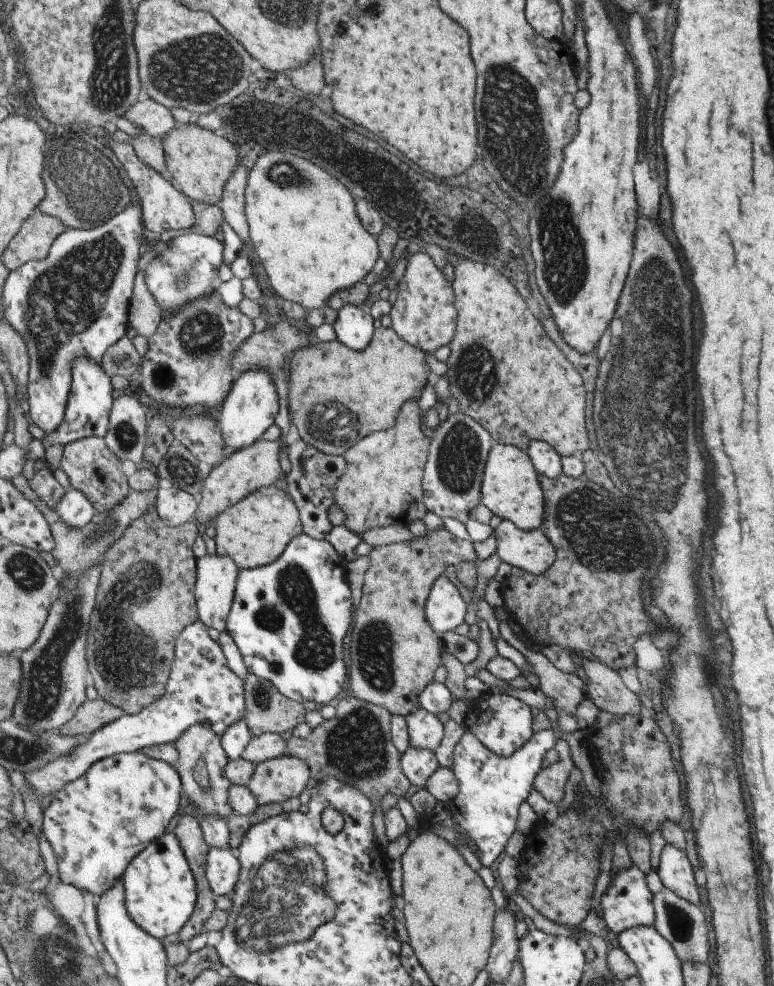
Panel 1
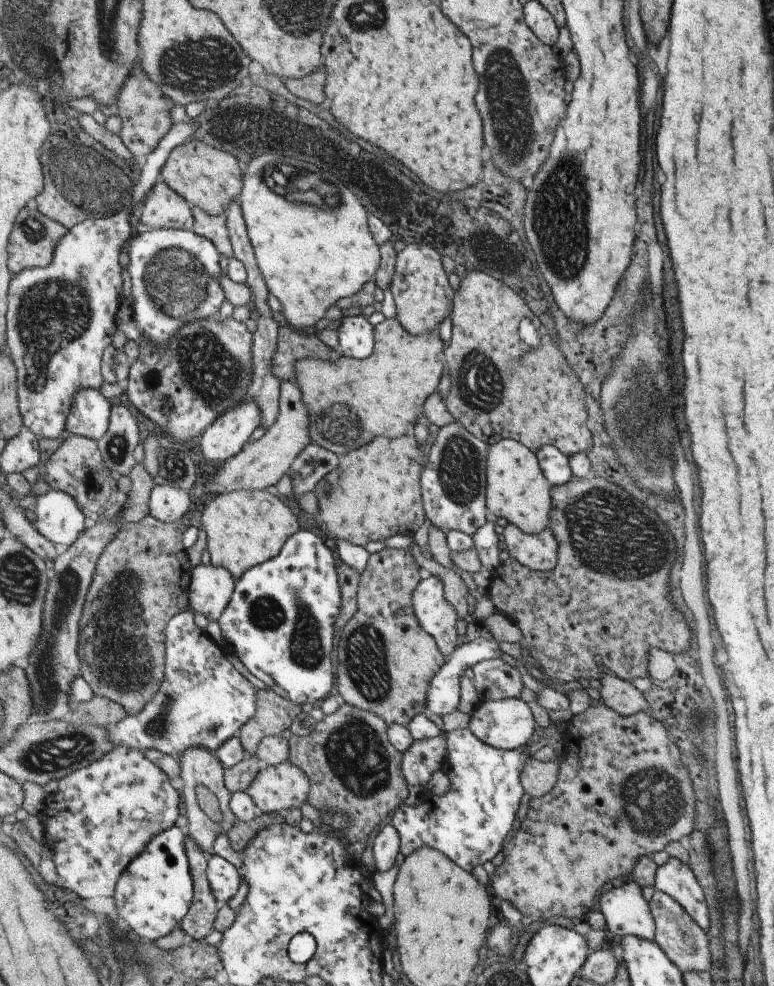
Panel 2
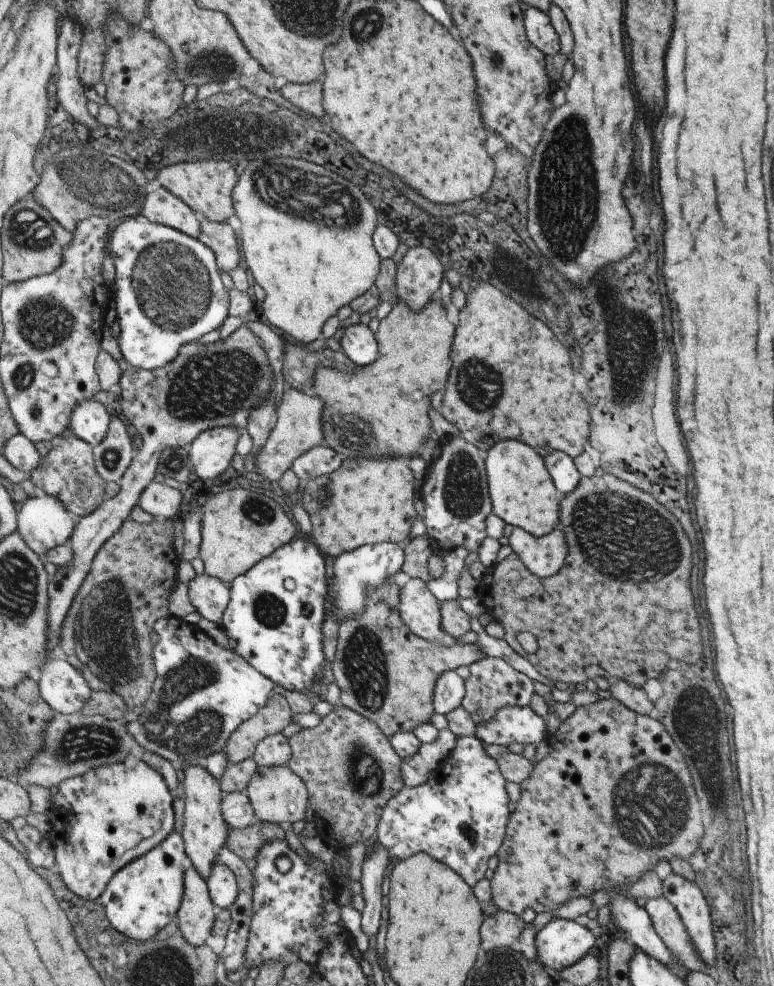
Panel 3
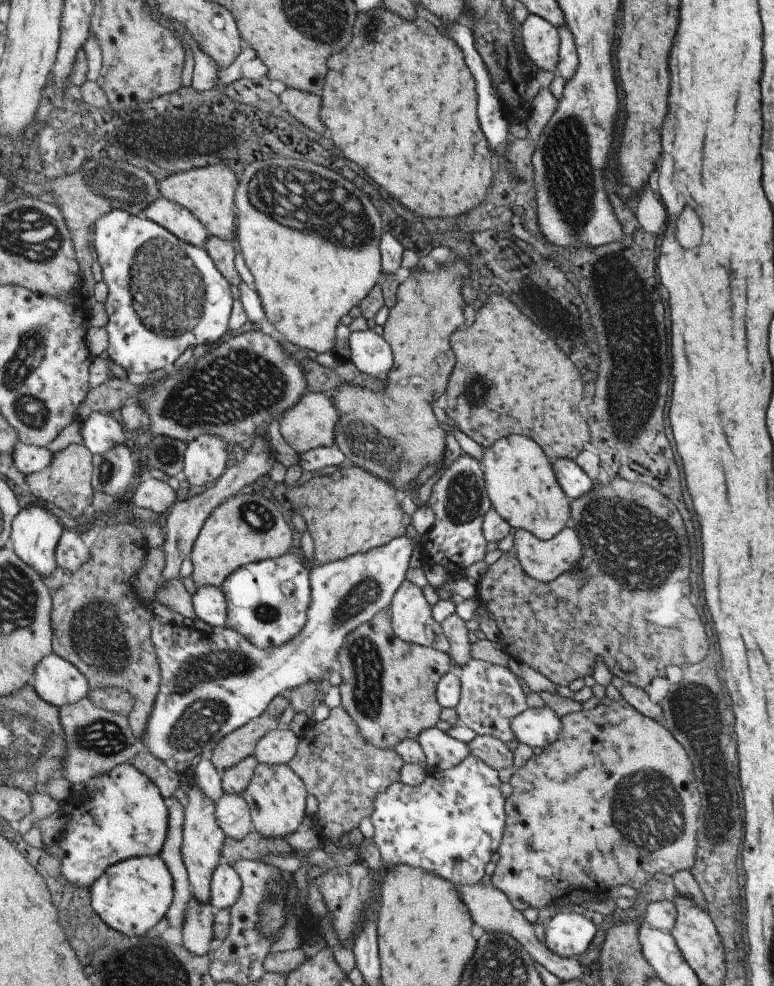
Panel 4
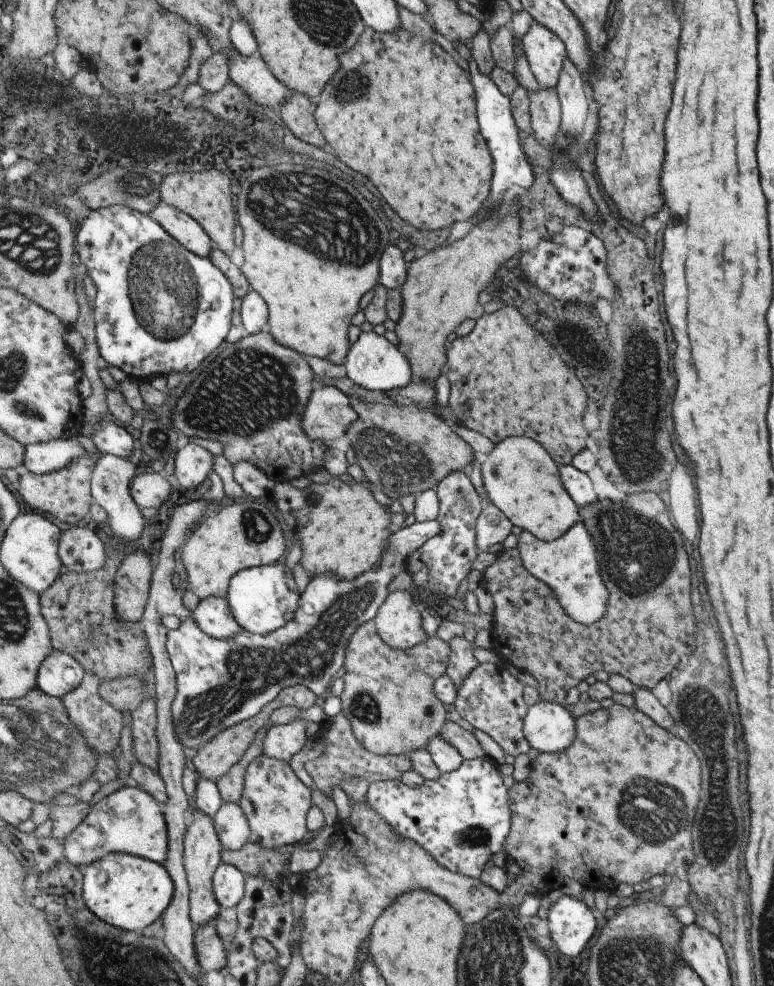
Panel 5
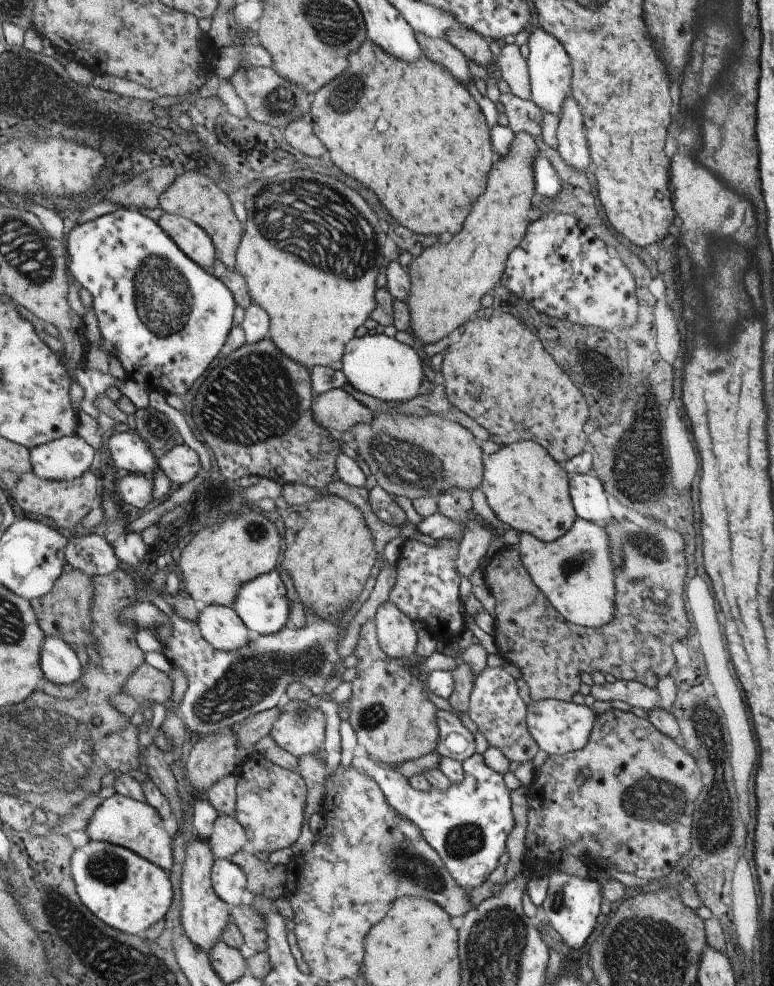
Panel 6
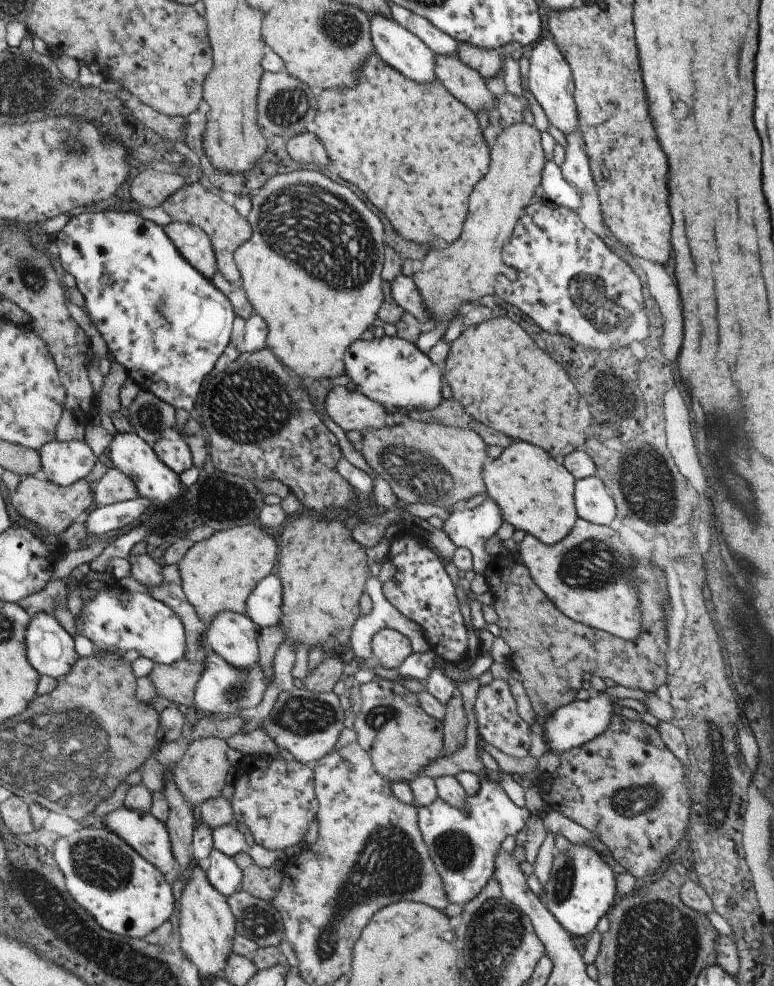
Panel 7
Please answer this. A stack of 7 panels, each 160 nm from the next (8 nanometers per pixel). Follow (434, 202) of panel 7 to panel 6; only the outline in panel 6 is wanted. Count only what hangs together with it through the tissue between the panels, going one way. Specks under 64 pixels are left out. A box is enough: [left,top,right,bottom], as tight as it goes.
[311,38,498,234]

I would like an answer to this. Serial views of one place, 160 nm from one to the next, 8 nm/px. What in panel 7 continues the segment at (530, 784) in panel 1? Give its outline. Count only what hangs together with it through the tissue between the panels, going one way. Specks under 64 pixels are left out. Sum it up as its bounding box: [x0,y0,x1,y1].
[389,771,532,906]

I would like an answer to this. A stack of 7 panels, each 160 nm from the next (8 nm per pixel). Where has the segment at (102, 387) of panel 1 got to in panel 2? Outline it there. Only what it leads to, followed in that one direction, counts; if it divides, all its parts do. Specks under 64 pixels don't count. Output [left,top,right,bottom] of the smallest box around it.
[66,388,112,441]

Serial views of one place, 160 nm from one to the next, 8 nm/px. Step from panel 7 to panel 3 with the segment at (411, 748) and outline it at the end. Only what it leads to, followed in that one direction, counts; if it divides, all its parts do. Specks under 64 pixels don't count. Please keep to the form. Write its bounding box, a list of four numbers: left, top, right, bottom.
[330,577,486,738]

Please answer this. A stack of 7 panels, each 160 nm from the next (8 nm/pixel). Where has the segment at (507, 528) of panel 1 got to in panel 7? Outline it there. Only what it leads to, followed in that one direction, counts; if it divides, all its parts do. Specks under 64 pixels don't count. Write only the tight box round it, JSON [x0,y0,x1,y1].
[518,518,641,641]

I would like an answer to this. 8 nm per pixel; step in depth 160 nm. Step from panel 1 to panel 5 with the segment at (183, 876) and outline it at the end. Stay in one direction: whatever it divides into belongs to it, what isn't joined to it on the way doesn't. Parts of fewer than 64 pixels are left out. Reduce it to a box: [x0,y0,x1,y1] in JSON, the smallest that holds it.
[82,853,173,932]

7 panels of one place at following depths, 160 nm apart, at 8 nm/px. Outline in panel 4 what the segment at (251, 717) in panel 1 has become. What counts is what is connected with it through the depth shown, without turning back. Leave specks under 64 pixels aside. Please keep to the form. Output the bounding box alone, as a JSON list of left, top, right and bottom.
[208,695,292,772]

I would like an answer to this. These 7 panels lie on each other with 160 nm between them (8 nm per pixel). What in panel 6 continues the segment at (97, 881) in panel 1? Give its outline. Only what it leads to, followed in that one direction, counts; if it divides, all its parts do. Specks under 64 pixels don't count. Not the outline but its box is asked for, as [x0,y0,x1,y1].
[86,792,173,871]

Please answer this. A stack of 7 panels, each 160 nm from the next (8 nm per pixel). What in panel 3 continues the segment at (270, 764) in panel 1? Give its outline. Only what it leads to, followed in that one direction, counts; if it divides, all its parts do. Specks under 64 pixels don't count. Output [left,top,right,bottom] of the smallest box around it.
[246,764,310,826]

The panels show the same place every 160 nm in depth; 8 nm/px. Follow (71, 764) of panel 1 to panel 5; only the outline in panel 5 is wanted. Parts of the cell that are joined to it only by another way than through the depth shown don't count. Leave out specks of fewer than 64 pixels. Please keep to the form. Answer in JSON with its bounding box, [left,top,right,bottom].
[167,520,441,751]

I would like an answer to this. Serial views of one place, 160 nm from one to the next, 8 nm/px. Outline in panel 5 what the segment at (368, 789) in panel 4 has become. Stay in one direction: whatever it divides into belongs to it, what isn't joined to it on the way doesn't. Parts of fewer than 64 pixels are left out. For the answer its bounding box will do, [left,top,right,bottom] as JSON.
[305,714,413,799]

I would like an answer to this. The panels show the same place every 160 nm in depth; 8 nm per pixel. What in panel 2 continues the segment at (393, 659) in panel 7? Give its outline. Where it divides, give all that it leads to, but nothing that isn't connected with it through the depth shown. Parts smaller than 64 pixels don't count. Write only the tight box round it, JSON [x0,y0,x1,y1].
[414,575,460,664]

